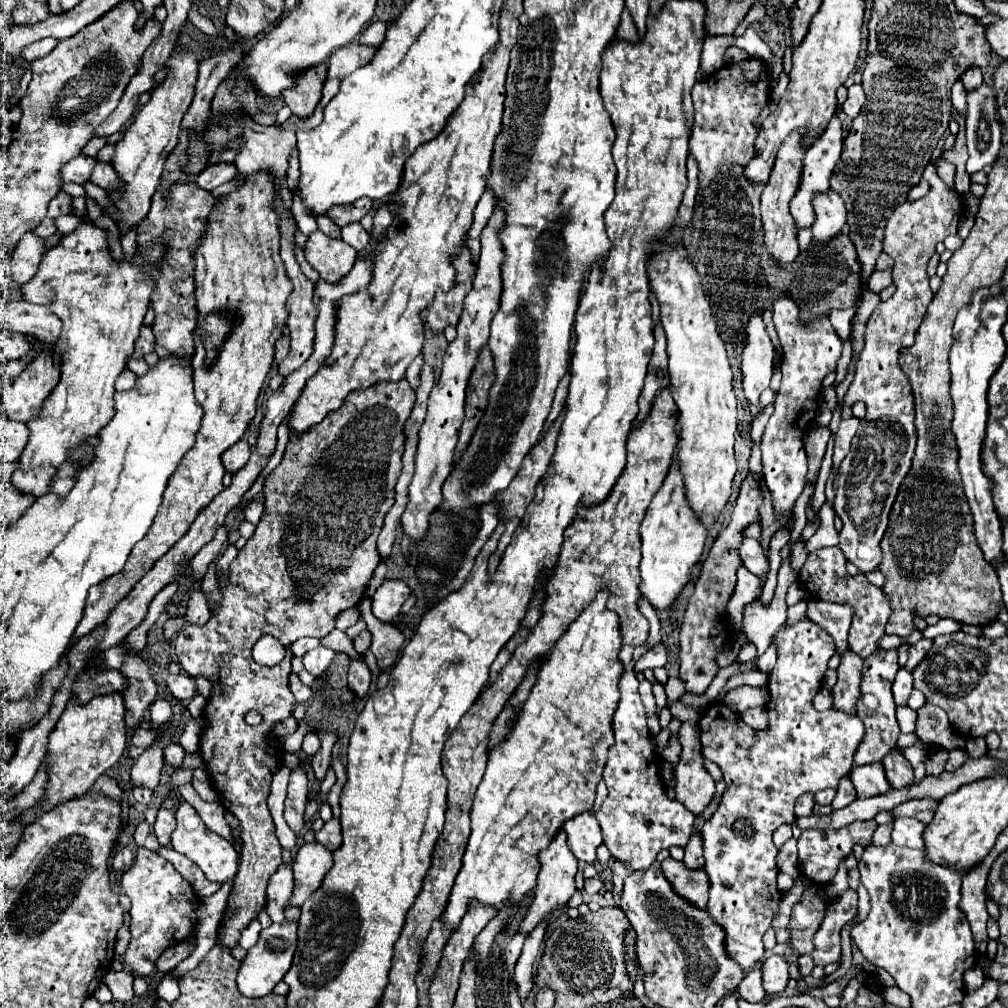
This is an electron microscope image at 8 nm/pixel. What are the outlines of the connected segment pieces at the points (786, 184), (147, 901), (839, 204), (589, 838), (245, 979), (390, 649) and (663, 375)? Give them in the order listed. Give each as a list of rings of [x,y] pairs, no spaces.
[[[793,132],[787,136],[787,142],[783,142],[783,146],[779,148],[779,158],[773,166],[771,178],[761,194],[761,218],[763,218],[763,234],[765,234],[765,248],[767,254],[773,262],[777,262],[779,266],[789,266],[795,262],[795,258],[799,256],[799,246],[797,246],[797,230],[795,224],[791,222],[791,214],[789,214],[789,202],[793,198],[795,186],[799,184],[799,170],[803,170],[803,154],[805,150],[799,146],[799,138],[803,136],[803,132]]]
[[[139,848],[133,866],[121,878],[123,892],[131,898],[131,940],[125,954],[115,954],[115,960],[125,964],[137,976],[157,974],[157,958],[173,944],[183,942],[195,932],[197,896],[191,884],[157,852]]]
[[[829,190],[827,194],[819,194],[815,198],[815,214],[817,220],[813,224],[813,240],[829,242],[841,234],[841,228],[847,224],[847,210],[843,198]]]
[[[591,812],[579,814],[571,820],[567,820],[563,830],[567,832],[567,844],[569,844],[571,852],[575,854],[575,858],[579,862],[593,864],[595,862],[595,850],[603,842],[599,822],[595,820],[595,816]]]
[[[285,920],[281,924],[271,924],[269,928],[261,930],[259,942],[247,952],[245,960],[241,962],[239,974],[237,974],[237,986],[243,992],[243,996],[249,996],[249,998],[265,996],[273,990],[273,986],[279,980],[283,980],[283,976],[291,968],[293,954],[297,950],[297,930],[299,930],[299,922],[295,922],[295,920]]]
[[[367,596],[359,602],[359,610],[363,620],[367,622],[367,628],[373,634],[373,642],[371,642],[371,652],[377,658],[377,664],[381,668],[391,668],[397,658],[399,658],[399,650],[403,646],[403,634],[399,632],[399,628],[395,628],[393,624],[387,622],[379,622],[371,608],[367,606]]]
[[[659,324],[655,328],[655,348],[653,348],[653,356],[649,362],[649,372],[645,378],[645,386],[643,392],[639,396],[639,416],[635,418],[635,424],[639,424],[651,410],[651,402],[655,398],[655,394],[669,386],[669,372],[667,372],[667,352],[665,352],[665,332],[663,326]]]

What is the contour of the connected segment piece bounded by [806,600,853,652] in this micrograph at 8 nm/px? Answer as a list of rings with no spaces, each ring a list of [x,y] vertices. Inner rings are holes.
[[[811,600],[806,616],[813,624],[823,626],[823,630],[827,630],[835,638],[837,650],[845,652],[847,630],[851,626],[851,616],[853,616],[851,606],[825,602],[825,600]]]

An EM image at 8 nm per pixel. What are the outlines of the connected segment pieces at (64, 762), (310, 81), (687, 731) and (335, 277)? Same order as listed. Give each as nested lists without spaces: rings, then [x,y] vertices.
[[[121,692],[95,696],[87,704],[79,704],[77,698],[71,696],[63,716],[49,736],[49,752],[45,756],[45,762],[49,764],[49,788],[41,806],[49,810],[73,796],[85,794],[101,774],[119,762],[125,746],[127,730]]]
[[[315,66],[315,70],[307,70],[307,74],[303,74],[303,82],[299,82],[299,86],[295,90],[283,90],[283,98],[287,102],[287,106],[291,108],[291,112],[297,118],[309,118],[313,116],[319,100],[321,100],[321,90],[325,86],[325,78],[327,78],[327,66]]]
[[[683,722],[679,728],[679,742],[683,746],[681,760],[675,768],[675,792],[677,800],[687,806],[693,814],[701,814],[715,794],[715,780],[709,776],[703,764],[701,734],[691,722]]]
[[[321,230],[313,232],[305,246],[307,262],[321,274],[325,282],[339,282],[355,264],[357,250],[347,242],[331,238]]]

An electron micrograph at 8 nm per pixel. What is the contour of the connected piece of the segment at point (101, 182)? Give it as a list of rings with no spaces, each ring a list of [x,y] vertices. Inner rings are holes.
[[[97,162],[95,170],[93,170],[93,174],[91,174],[91,182],[97,184],[97,186],[101,186],[101,188],[107,190],[107,192],[119,190],[121,184],[123,184],[123,182],[119,180],[115,168],[113,168],[111,164],[105,164],[105,162]]]

